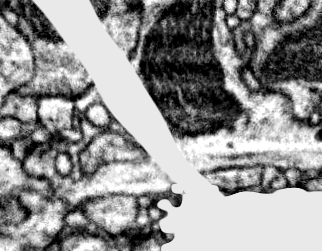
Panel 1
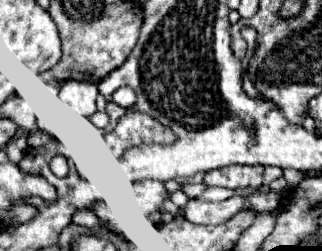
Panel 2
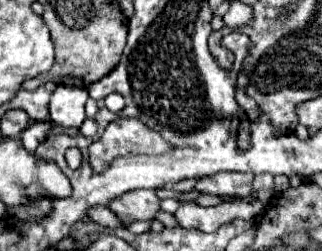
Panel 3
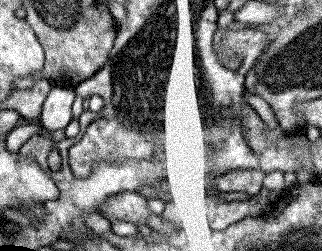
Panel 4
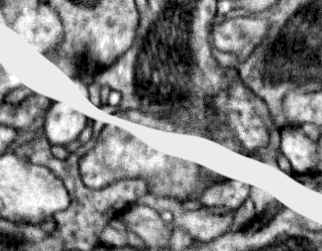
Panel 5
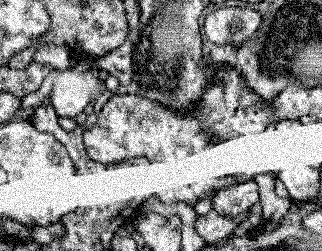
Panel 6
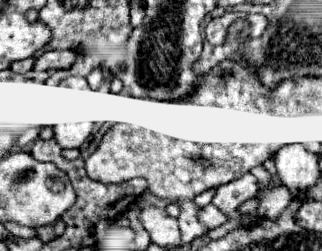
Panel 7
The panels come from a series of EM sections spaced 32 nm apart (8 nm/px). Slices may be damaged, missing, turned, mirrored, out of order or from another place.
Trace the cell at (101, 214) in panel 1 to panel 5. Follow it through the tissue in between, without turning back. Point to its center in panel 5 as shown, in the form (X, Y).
(148, 224)

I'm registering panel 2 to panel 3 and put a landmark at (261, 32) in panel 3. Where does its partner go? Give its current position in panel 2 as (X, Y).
(269, 27)

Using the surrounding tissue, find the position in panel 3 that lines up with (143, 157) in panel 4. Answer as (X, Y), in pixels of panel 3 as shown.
(163, 155)

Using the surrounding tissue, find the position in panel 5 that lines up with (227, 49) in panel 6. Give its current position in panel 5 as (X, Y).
(234, 56)

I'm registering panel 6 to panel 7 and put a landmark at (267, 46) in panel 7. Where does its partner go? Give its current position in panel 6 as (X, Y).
(264, 45)

